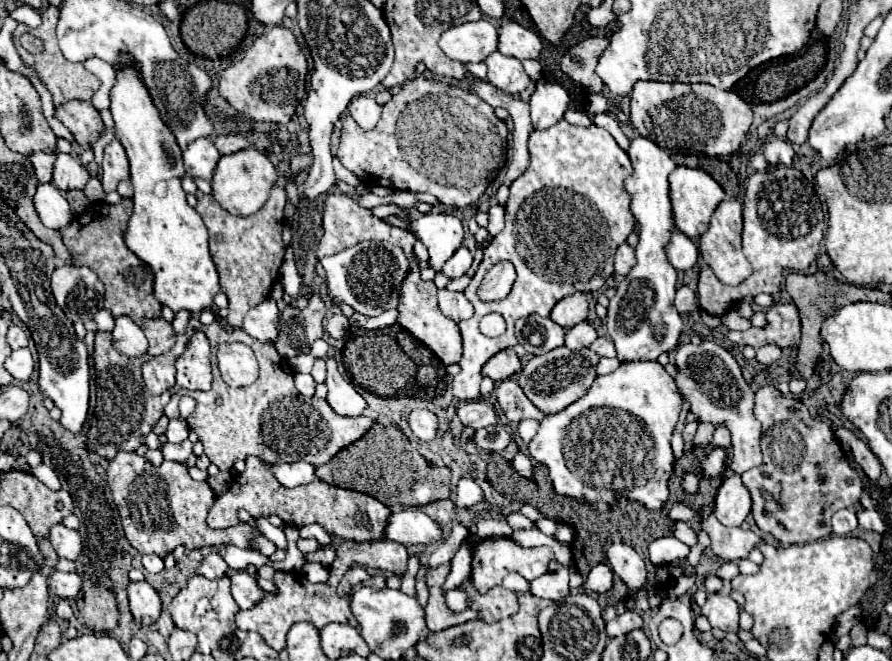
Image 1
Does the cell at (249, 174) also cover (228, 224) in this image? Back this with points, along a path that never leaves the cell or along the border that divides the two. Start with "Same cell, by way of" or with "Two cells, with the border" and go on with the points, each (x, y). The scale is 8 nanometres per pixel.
Two cells, with the border (212, 194), (225, 211), (233, 215), (248, 217), (263, 208), (263, 205), (269, 200), (271, 189), (281, 179)

